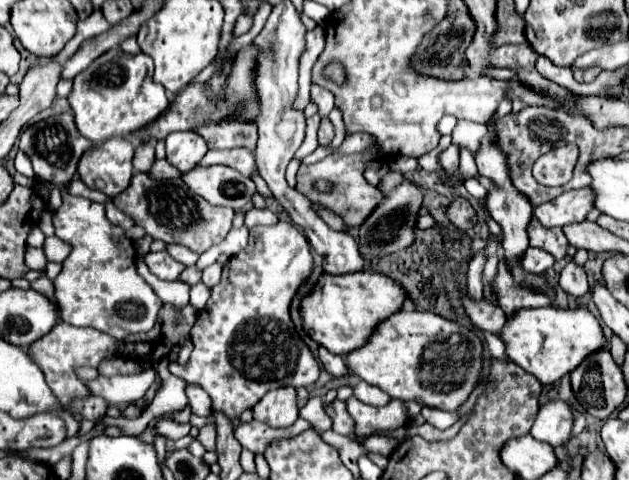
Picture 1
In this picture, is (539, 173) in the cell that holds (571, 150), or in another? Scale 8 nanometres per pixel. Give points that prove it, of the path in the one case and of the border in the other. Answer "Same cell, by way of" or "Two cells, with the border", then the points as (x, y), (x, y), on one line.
Same cell, by way of (554, 161), (540, 162)

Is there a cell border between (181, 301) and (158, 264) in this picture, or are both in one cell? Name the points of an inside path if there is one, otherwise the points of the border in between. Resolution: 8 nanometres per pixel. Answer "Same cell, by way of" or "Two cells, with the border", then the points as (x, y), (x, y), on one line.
Two cells, with the border (143, 257), (144, 263), (148, 265), (148, 269), (156, 277), (167, 282), (179, 280)

